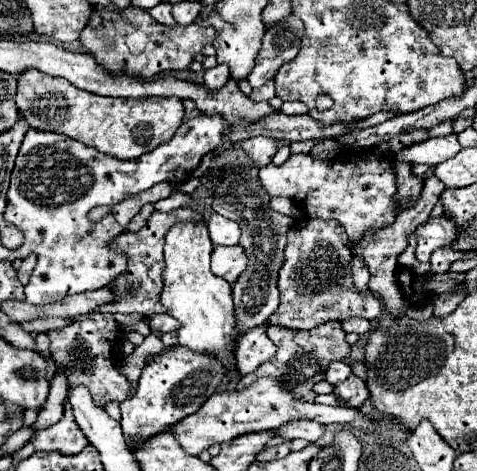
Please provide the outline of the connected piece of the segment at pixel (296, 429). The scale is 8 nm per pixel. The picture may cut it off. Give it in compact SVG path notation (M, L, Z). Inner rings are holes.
M295 420L295 422L289 422L285 424L283 428L277 430L279 436L287 438L287 440L293 440L293 438L305 438L309 442L317 442L317 438L323 436L325 432L325 426L315 422L315 420Z

